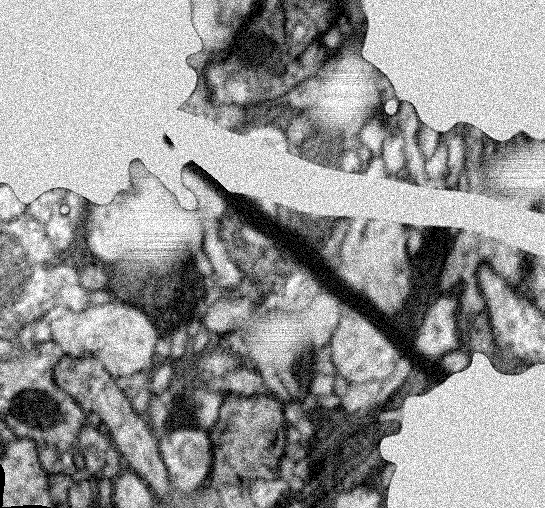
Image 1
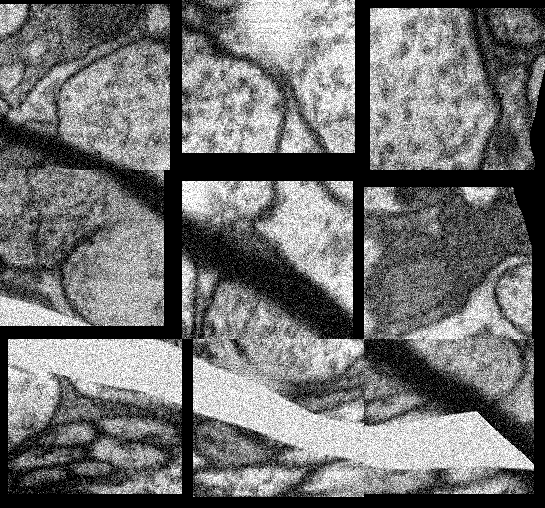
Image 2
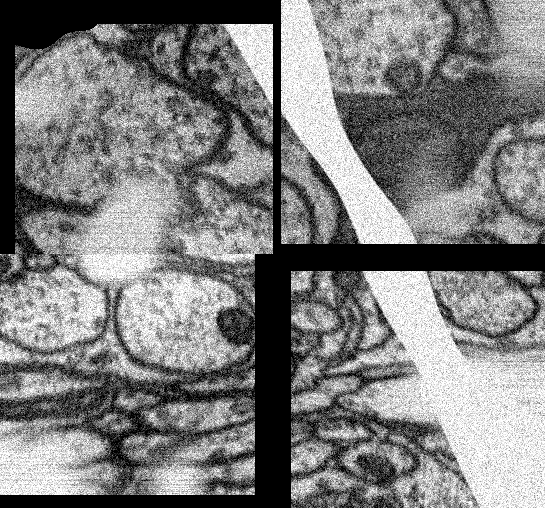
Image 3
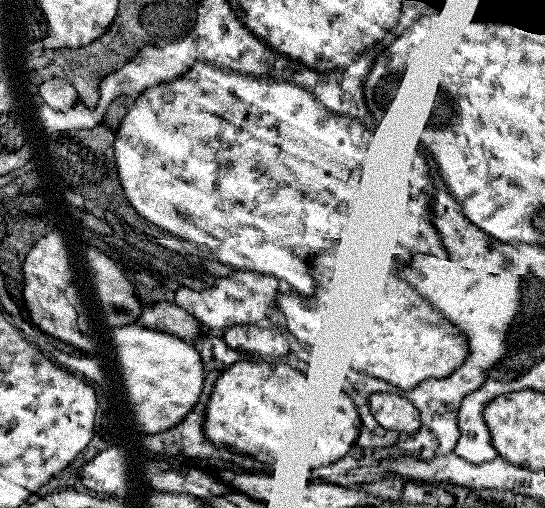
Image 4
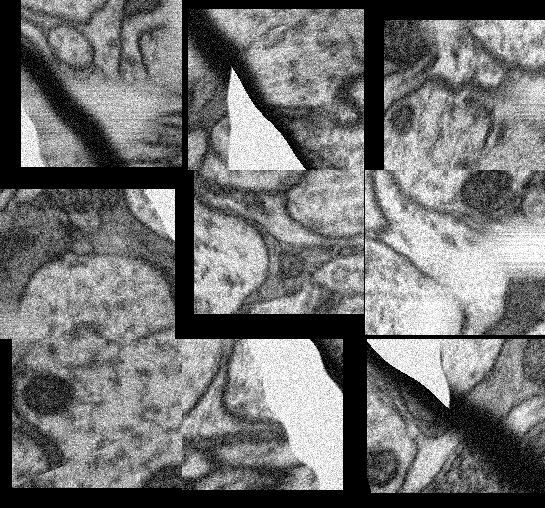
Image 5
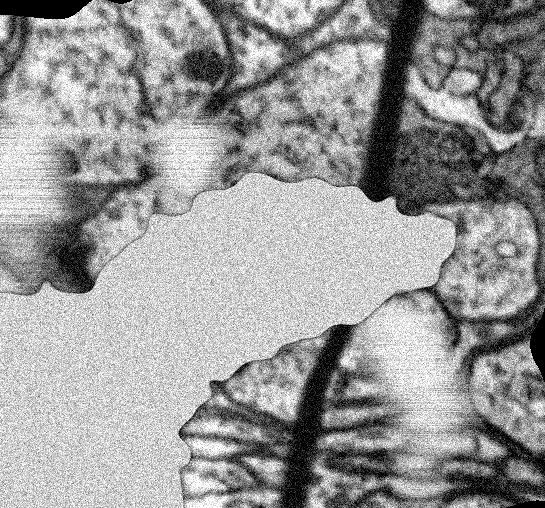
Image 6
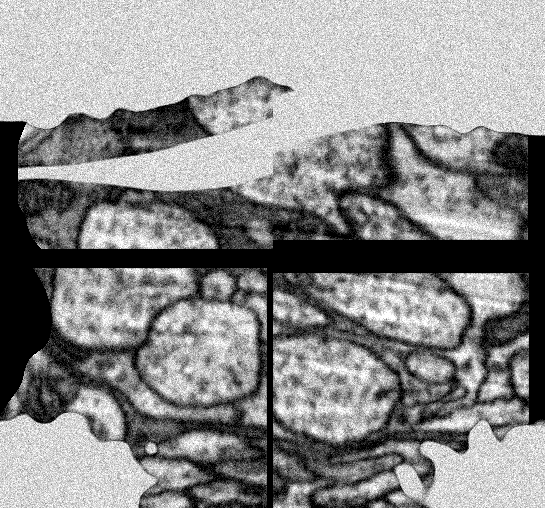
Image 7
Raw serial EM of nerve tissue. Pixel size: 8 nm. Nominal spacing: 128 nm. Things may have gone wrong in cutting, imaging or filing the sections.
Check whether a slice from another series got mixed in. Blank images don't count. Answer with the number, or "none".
1

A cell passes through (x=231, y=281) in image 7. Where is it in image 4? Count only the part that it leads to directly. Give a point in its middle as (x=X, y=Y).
(x=164, y=317)

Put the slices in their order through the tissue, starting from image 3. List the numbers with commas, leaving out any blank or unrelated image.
3, 2, 6, 7, 5, 4

